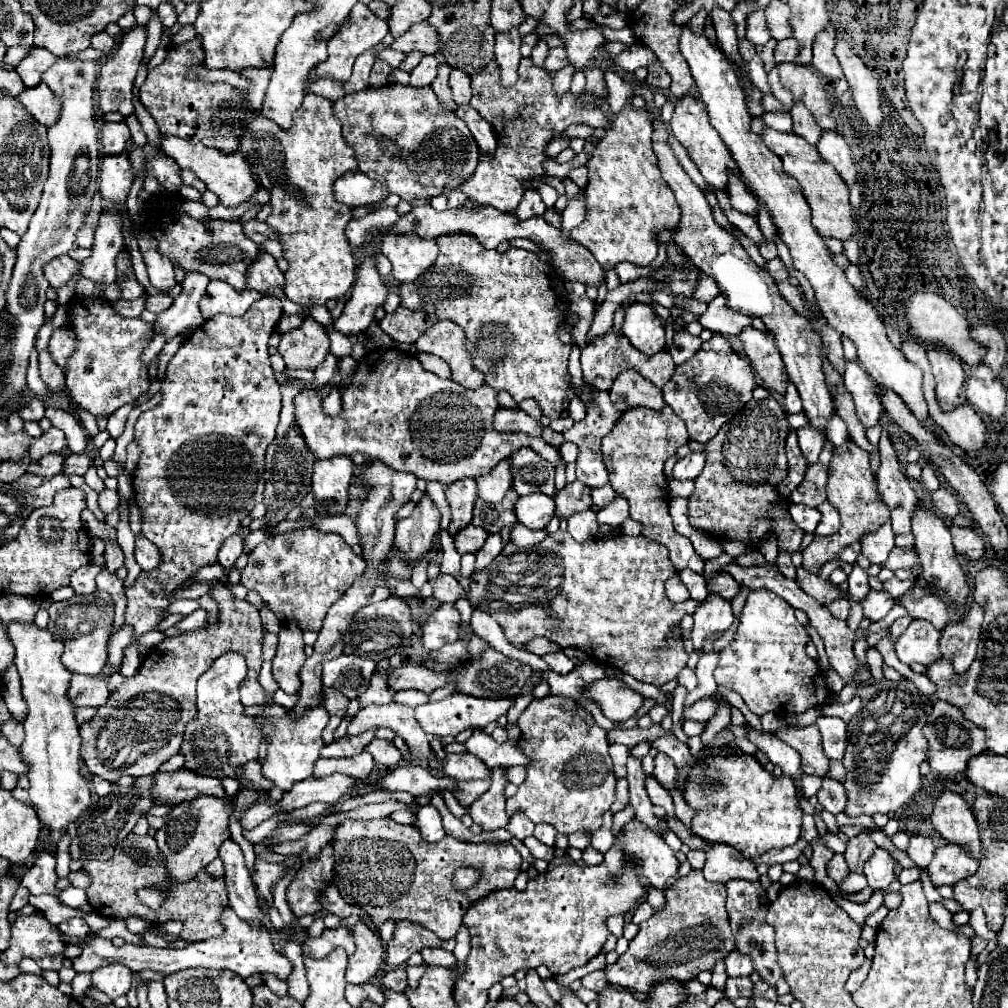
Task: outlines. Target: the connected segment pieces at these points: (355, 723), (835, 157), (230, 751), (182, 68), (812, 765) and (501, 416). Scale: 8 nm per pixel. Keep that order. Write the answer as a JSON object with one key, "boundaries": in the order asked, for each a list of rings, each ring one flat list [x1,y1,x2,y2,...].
{"boundaries":[[[371,704,359,710,350,722,346,735,362,734,370,728,391,728,397,732,409,746,409,750,419,758,431,756,431,738,421,730,415,720,413,708,403,704,374,705]],[[823,130,821,140,817,142,817,150,821,158,835,166,835,170,841,174,841,178,847,182,847,186,853,186,857,180,857,170,851,158,851,148,843,140,841,134,833,130]],[[237,652,223,654,213,662,213,666,199,678,197,682,197,718,191,720,185,726,183,732,183,744,181,744,181,754,185,756,185,766,187,770,193,770,195,774,203,776,213,776,213,778,239,778,239,768,245,766,249,760,257,760,259,744,261,744,261,728,255,722,253,716,243,714,243,704,239,700,239,684,247,674,245,658]],[[197,36,185,44,171,46,163,64,149,70,147,80,139,88,141,102,157,122,163,136,195,140,205,146,225,150,225,154,237,152,241,134,251,118,249,106,245,106,245,92,233,88,227,82,187,80,187,70,191,66,203,64,203,60,205,52,201,52,201,40]],[[815,724,805,728,783,728,775,734,785,744,793,746,803,758,803,772,813,776,825,776,829,770,829,758,823,754,821,734]],[[499,408,495,412,495,428,497,430,521,430,529,436,541,436,541,424,525,414,523,410,509,410,509,408]]]}

